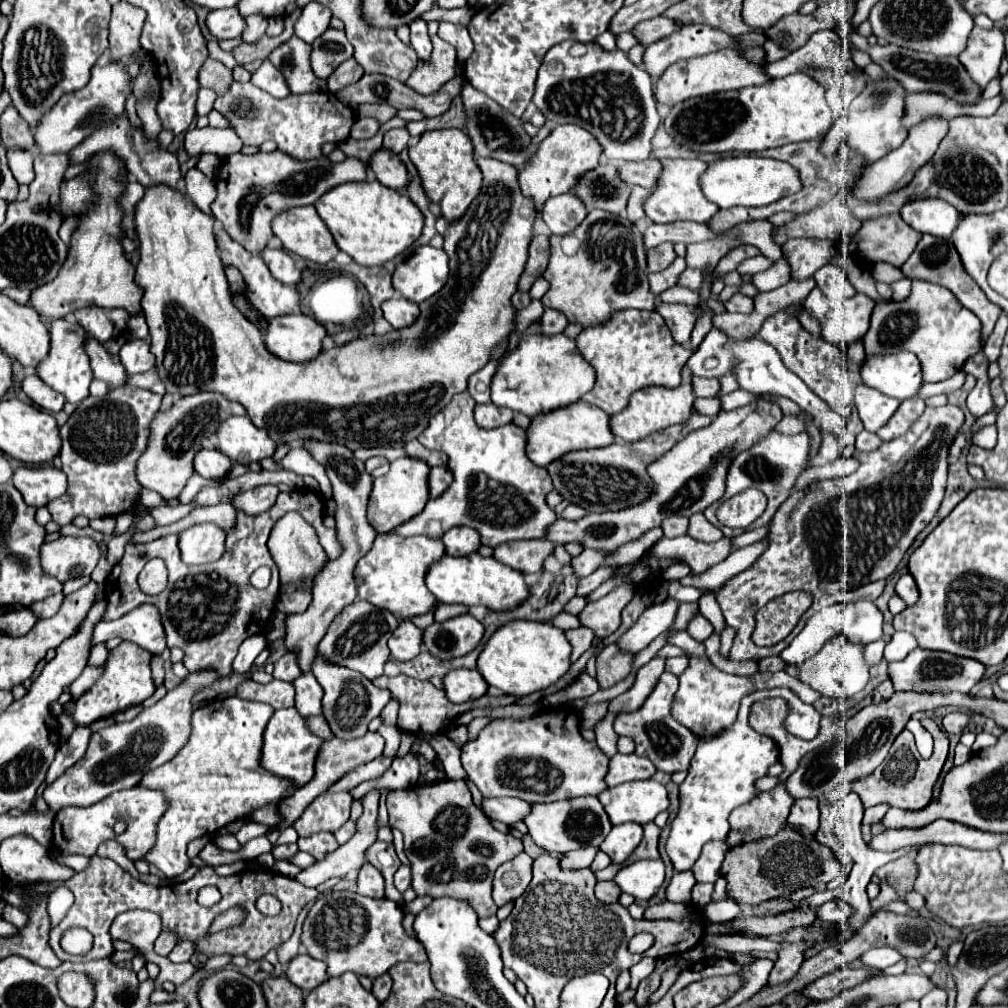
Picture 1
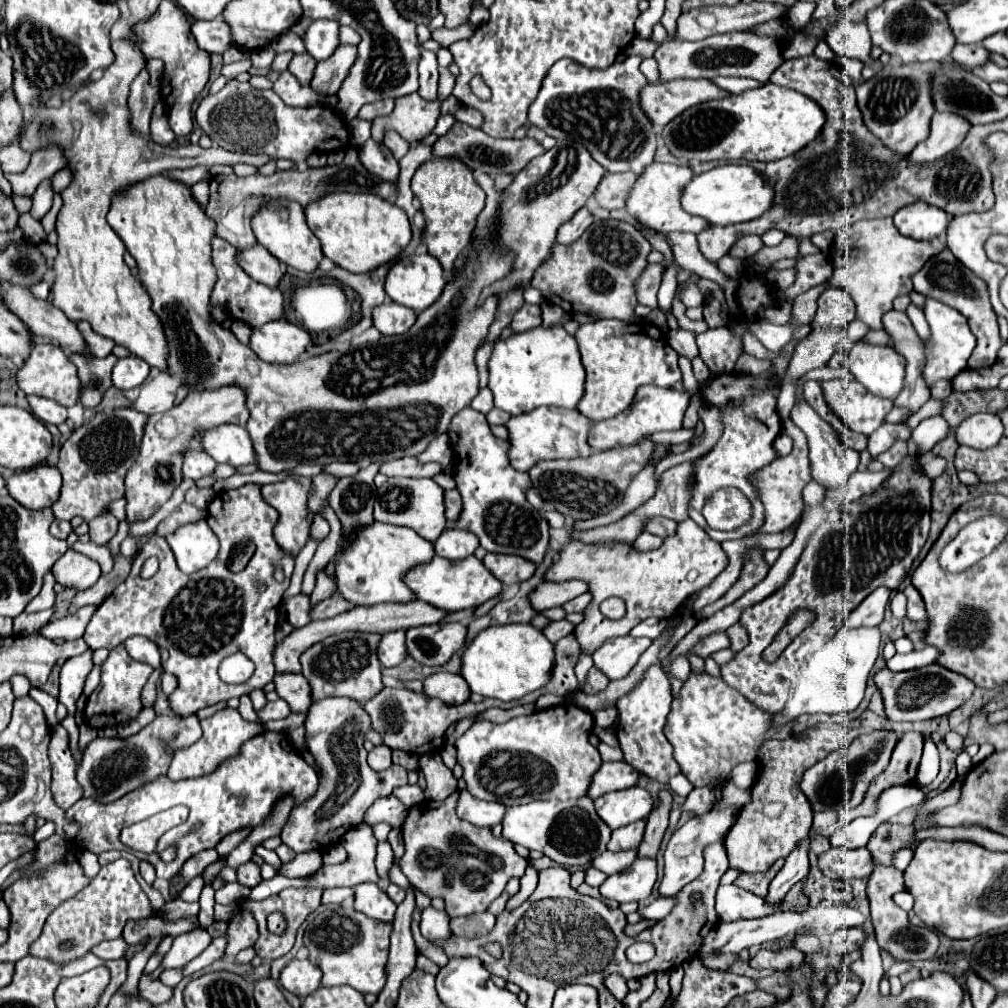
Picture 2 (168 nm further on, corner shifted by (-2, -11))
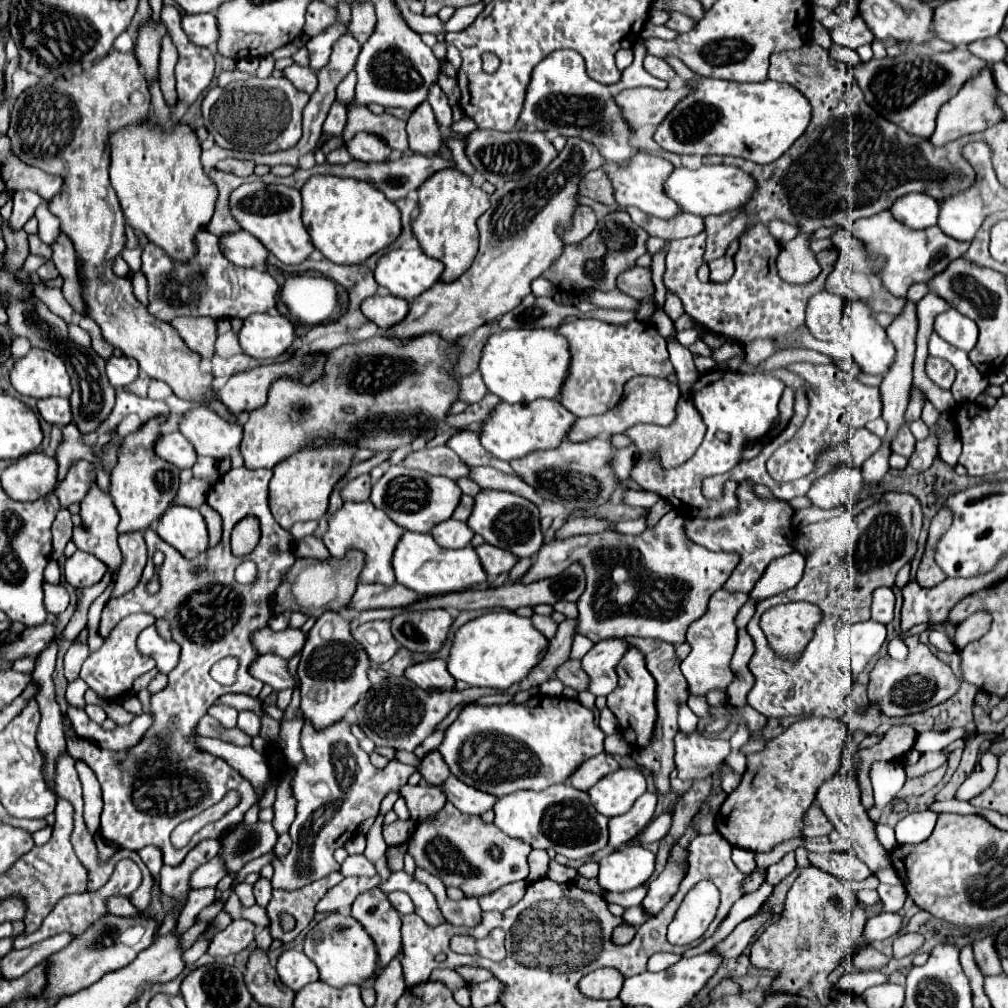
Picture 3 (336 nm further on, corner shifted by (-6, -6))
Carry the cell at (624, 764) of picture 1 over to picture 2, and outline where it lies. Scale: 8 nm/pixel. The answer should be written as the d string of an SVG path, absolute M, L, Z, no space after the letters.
M611 761L611 763L603 763L599 767L599 771L593 777L591 789L589 789L589 797L597 799L605 793L611 791L621 791L621 789L629 789L633 785L637 785L641 777L641 771L629 767L627 761Z

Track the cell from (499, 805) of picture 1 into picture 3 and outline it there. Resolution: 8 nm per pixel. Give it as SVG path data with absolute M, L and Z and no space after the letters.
M449 776L443 784L441 784L447 802L451 802L453 806L457 806L457 810L461 810L463 814L483 814L487 810L493 808L493 804L497 802L495 796L475 790L467 784L463 784L461 780L457 780L455 776Z

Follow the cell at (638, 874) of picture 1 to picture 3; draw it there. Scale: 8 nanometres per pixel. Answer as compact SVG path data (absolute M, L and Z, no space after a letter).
M625 848L599 860L599 886L607 892L625 892L649 880L655 854L645 848Z

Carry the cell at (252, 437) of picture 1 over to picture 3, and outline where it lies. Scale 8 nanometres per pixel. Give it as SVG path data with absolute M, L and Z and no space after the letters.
M203 406L187 410L181 416L181 420L179 420L179 432L193 444L193 448L195 448L195 452L199 456L211 456L215 460L229 456L229 452L233 448L239 448L241 438L243 438L243 428L237 422L233 424L231 420L225 420L219 414L209 412L209 408L203 408Z

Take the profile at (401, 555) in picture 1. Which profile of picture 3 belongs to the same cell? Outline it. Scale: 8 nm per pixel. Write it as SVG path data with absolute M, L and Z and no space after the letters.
M371 500L343 502L343 506L337 512L329 514L329 518L327 518L327 532L323 534L323 544L335 558L345 556L349 548L365 550L367 562L361 572L361 582L379 582L379 584L391 586L395 582L391 556L393 556L393 550L395 550L401 534L403 534L401 526L397 526L385 512L375 508Z

